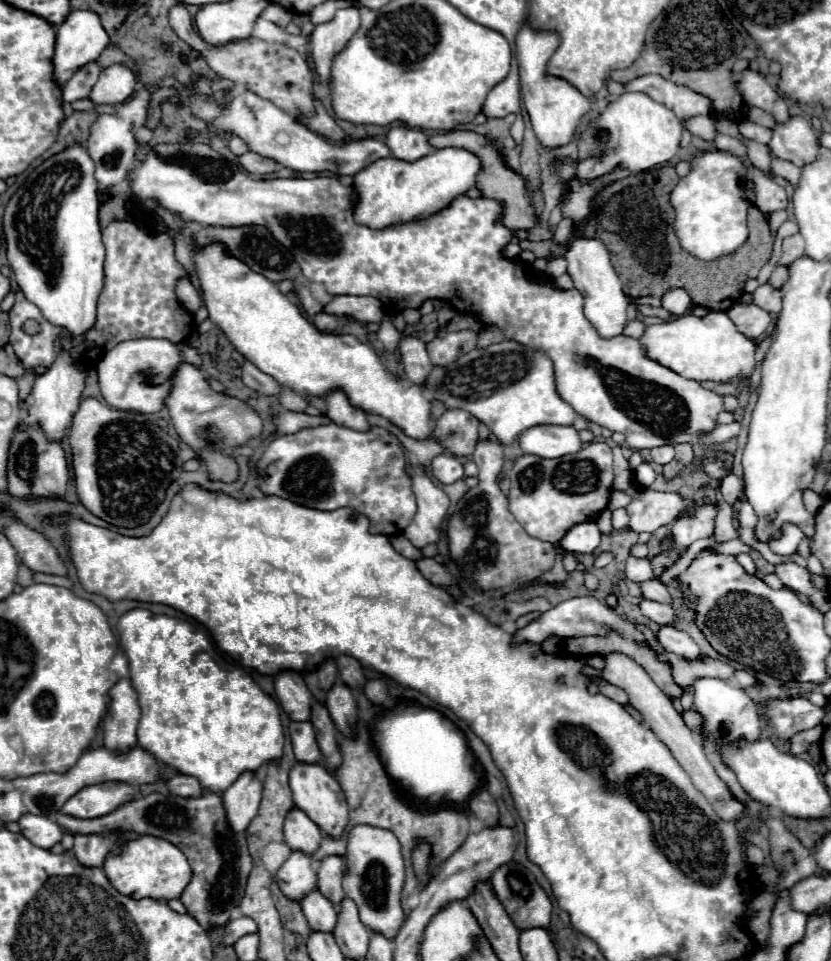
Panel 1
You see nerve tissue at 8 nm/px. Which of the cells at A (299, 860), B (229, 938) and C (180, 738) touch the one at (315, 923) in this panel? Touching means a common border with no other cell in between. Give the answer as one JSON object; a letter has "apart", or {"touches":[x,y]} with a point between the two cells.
{"A":{"touches":[307,893]},"B":"apart","C":"apart"}

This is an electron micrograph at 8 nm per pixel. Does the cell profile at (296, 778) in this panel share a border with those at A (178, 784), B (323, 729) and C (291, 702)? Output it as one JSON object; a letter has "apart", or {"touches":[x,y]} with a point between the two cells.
{"A":"apart","B":{"touches":[327,768]},"C":"apart"}

